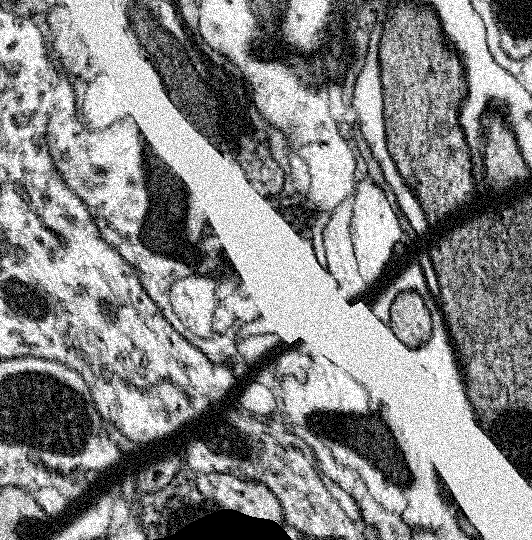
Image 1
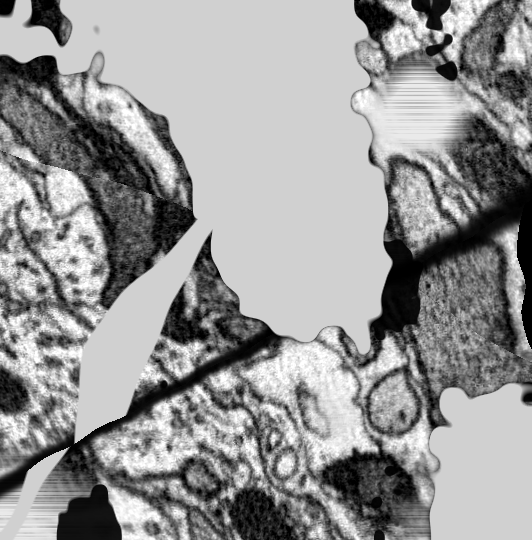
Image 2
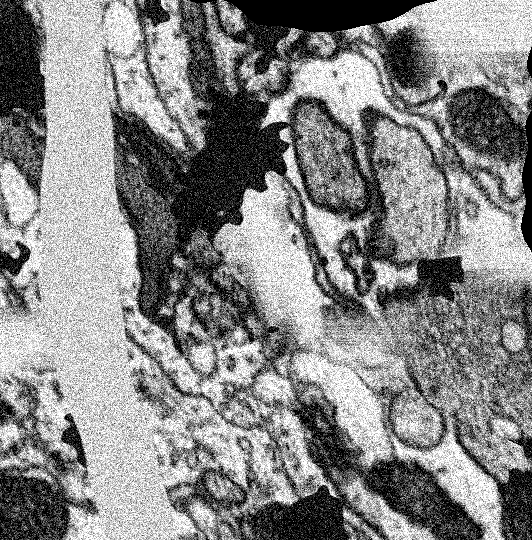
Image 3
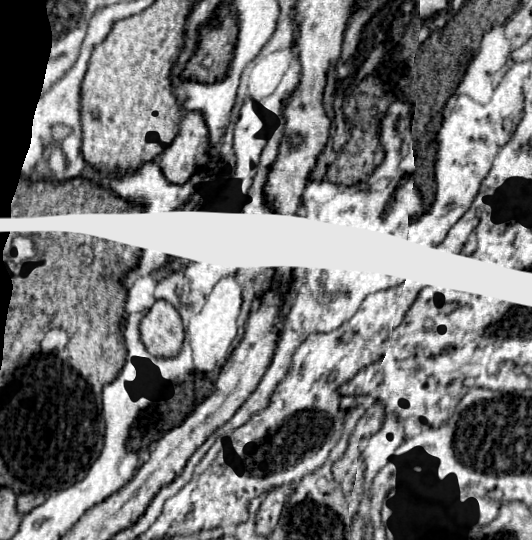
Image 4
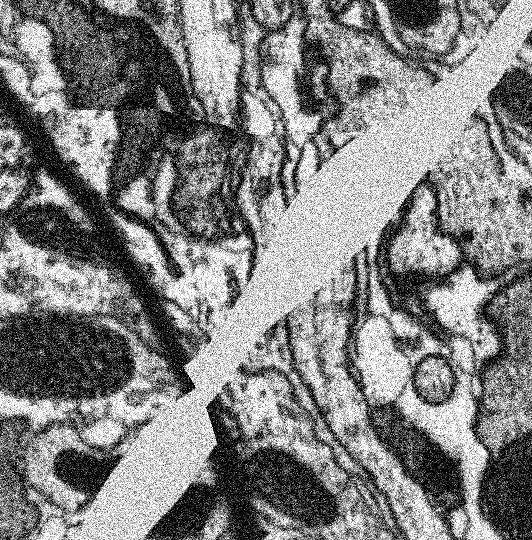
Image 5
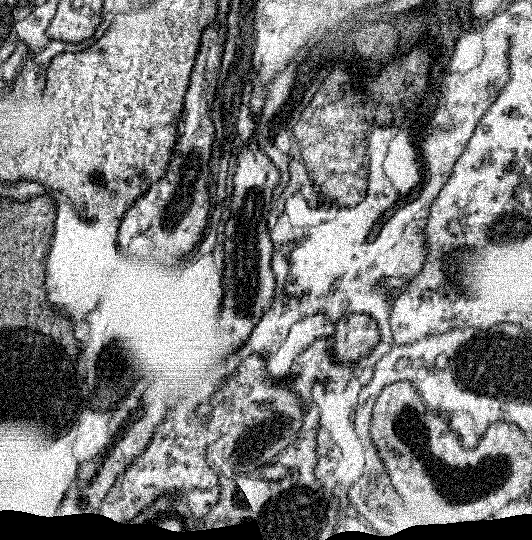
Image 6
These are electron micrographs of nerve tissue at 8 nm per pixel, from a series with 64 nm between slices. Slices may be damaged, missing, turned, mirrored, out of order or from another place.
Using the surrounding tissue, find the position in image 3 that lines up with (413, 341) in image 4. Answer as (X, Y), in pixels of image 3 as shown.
(162, 407)

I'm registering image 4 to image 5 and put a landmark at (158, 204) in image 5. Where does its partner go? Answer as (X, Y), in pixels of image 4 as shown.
(399, 159)

